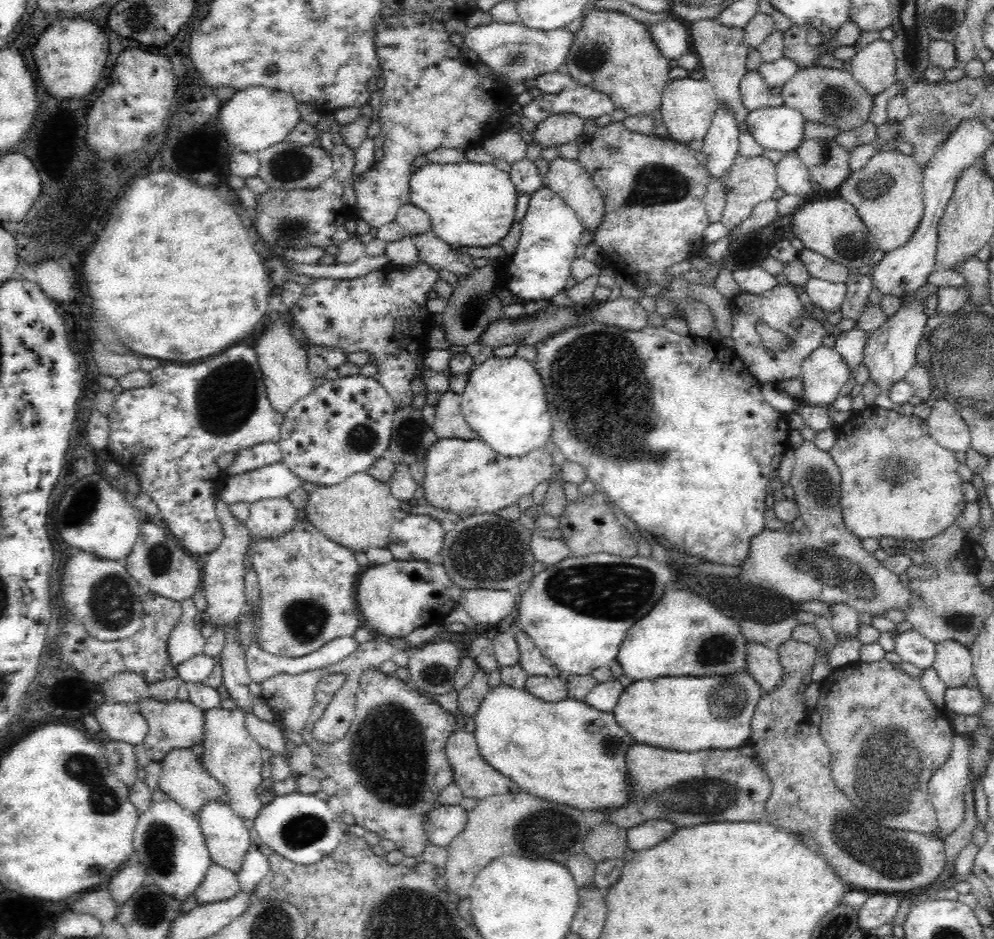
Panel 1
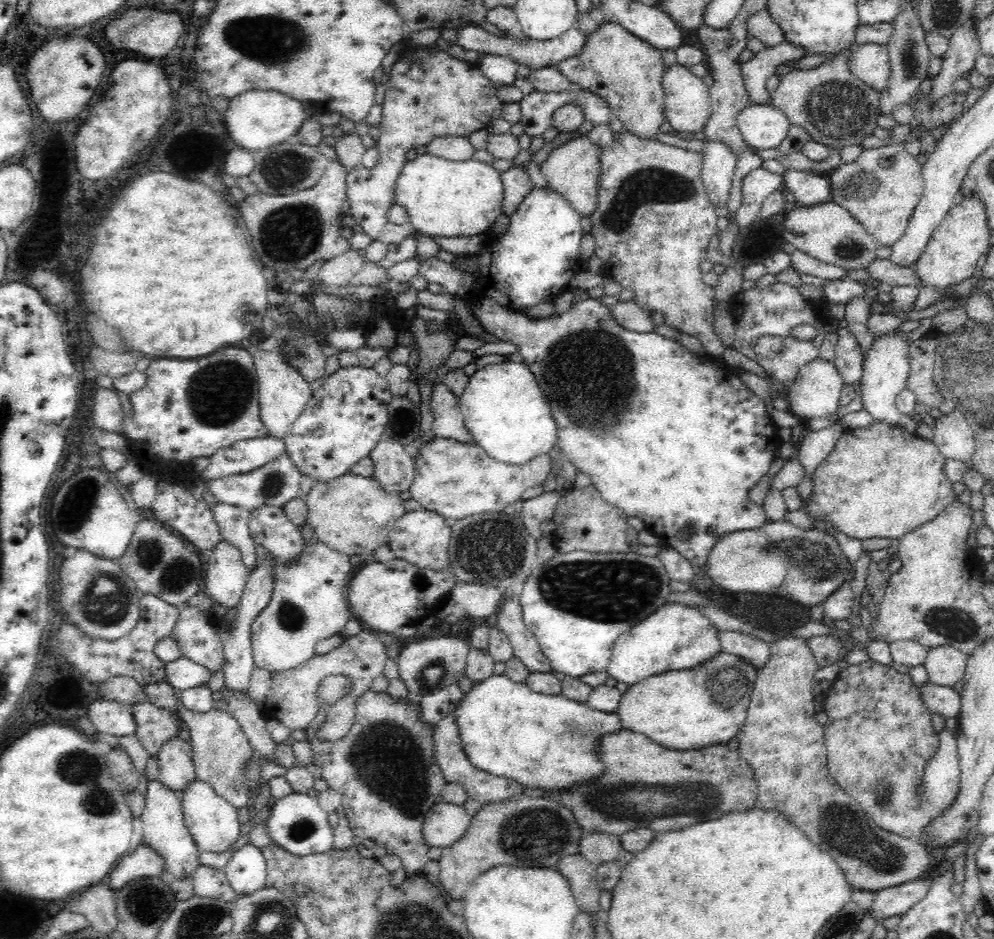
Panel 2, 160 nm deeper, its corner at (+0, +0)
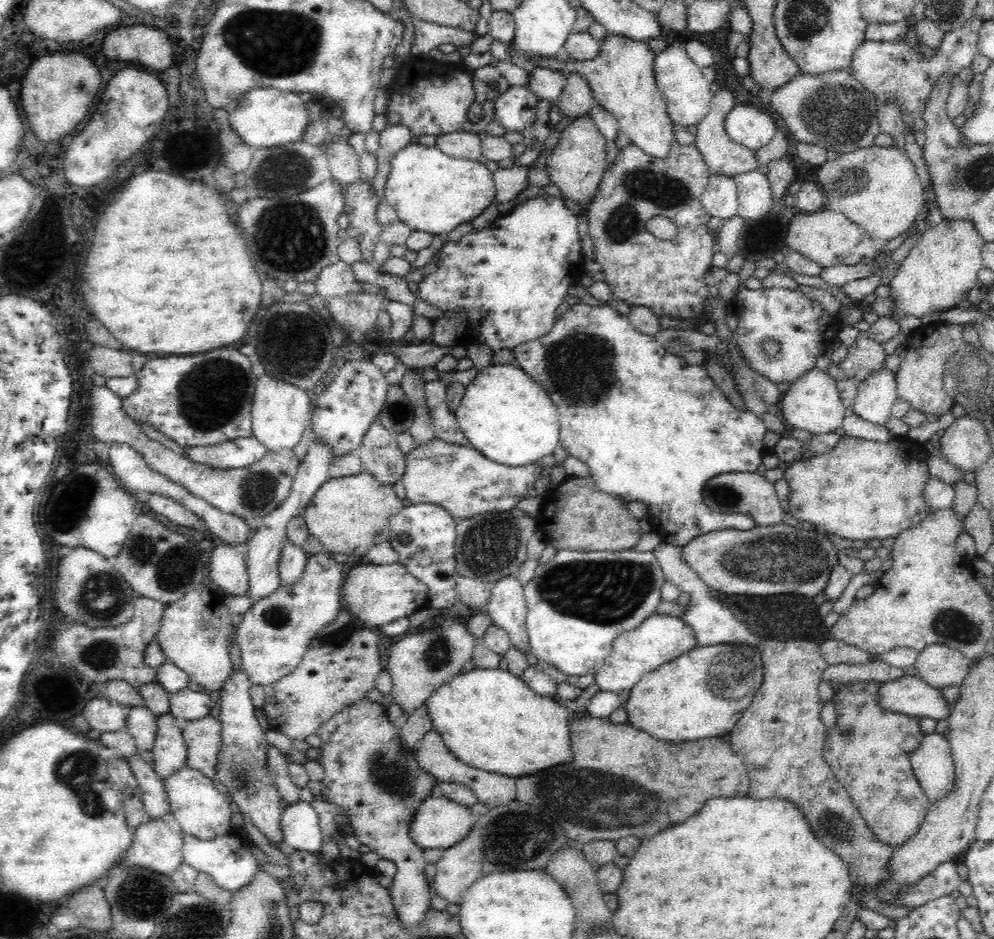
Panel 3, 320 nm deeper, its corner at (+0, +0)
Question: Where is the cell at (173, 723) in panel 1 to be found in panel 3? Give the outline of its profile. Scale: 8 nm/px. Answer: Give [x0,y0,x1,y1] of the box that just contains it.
[124,706,156,752]

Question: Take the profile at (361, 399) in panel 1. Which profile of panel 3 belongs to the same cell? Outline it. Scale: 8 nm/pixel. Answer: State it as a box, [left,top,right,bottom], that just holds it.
[310,359,388,456]

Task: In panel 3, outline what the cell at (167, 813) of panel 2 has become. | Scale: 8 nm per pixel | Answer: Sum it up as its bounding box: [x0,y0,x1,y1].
[125,752,170,818]

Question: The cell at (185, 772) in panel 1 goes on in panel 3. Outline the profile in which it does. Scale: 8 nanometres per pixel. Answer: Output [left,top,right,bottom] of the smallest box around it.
[151,712,187,779]

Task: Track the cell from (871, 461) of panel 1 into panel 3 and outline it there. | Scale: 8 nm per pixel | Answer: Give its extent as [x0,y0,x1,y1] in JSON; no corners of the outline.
[783,435,931,541]

